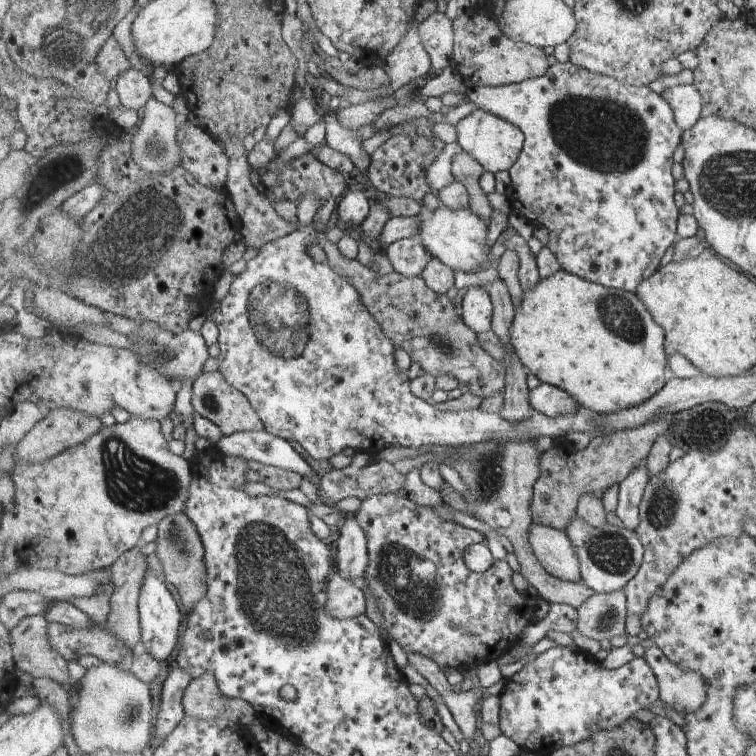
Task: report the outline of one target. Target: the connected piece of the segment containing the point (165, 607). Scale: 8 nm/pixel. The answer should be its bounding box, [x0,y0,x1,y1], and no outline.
[139,570,181,663]

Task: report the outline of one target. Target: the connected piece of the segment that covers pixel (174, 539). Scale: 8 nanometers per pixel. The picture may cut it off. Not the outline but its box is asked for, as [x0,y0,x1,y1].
[155,513,207,612]

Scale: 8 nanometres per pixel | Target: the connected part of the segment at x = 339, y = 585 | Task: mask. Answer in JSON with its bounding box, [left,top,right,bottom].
[325,572,365,620]

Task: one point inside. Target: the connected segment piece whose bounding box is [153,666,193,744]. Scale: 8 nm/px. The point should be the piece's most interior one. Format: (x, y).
(171, 712)

